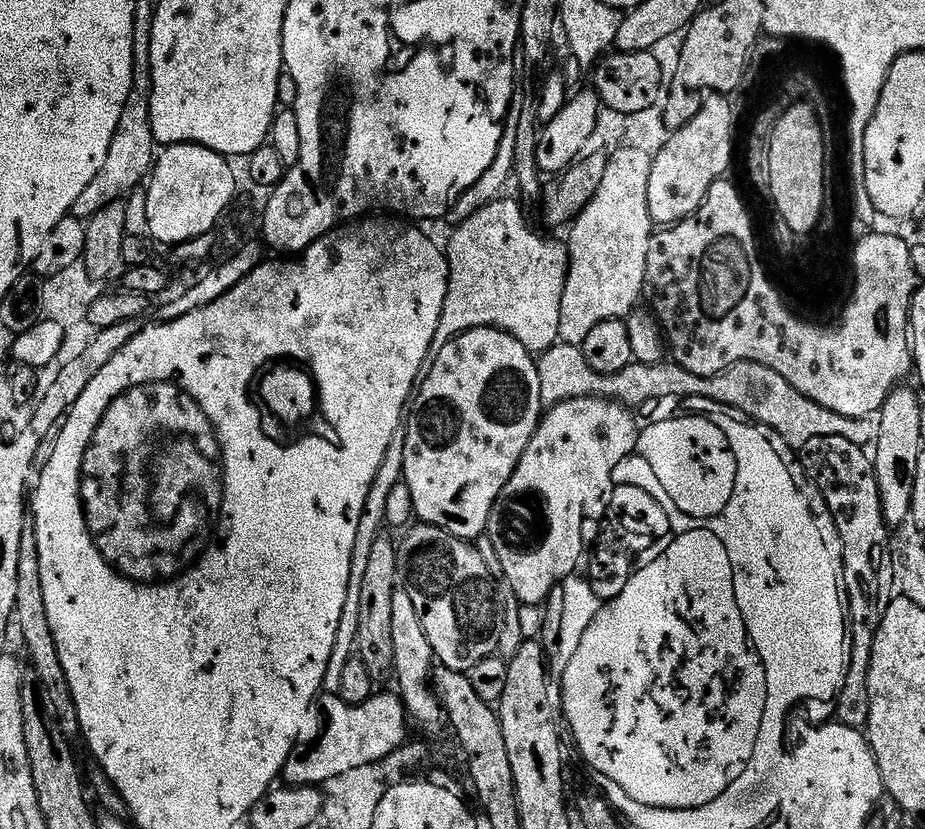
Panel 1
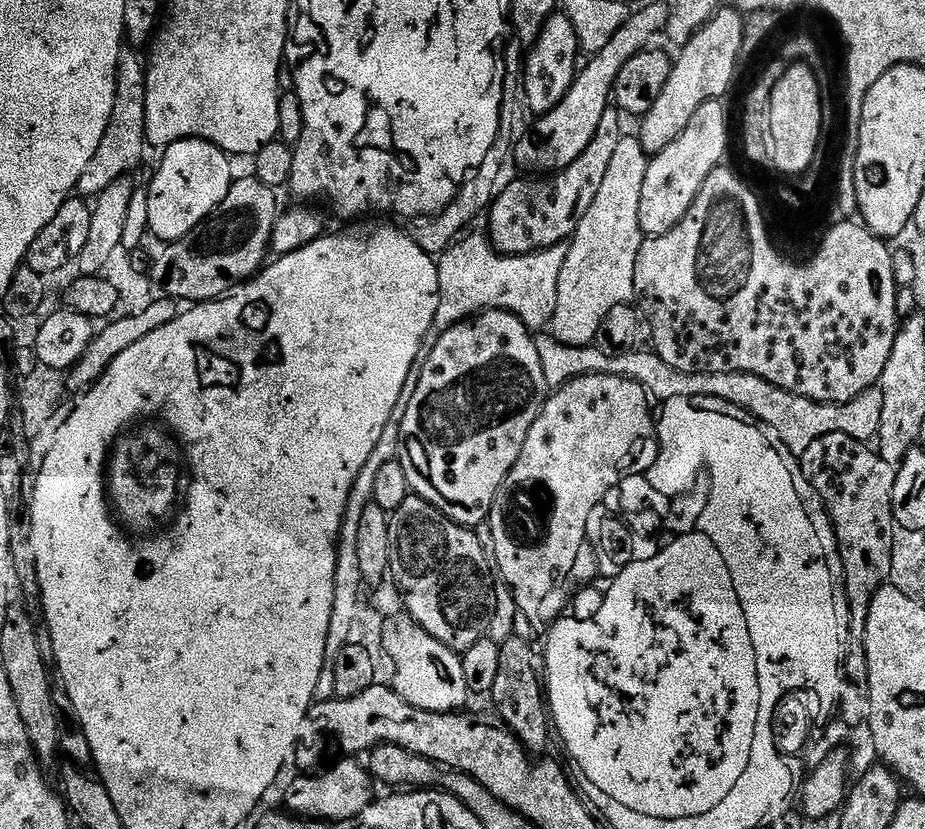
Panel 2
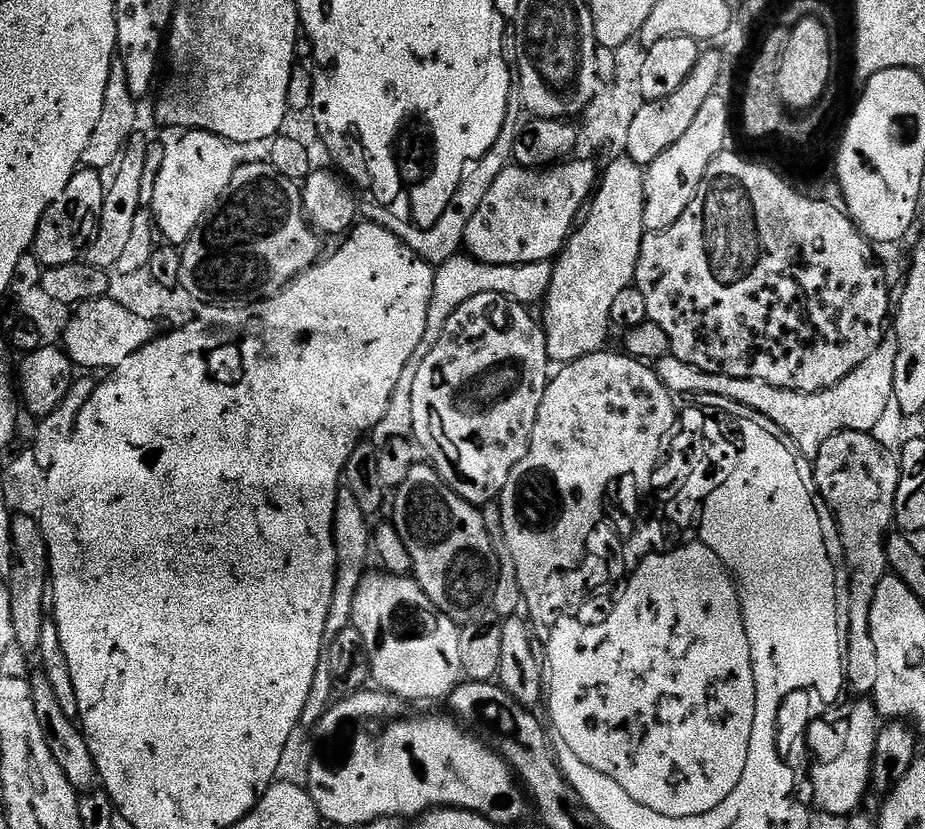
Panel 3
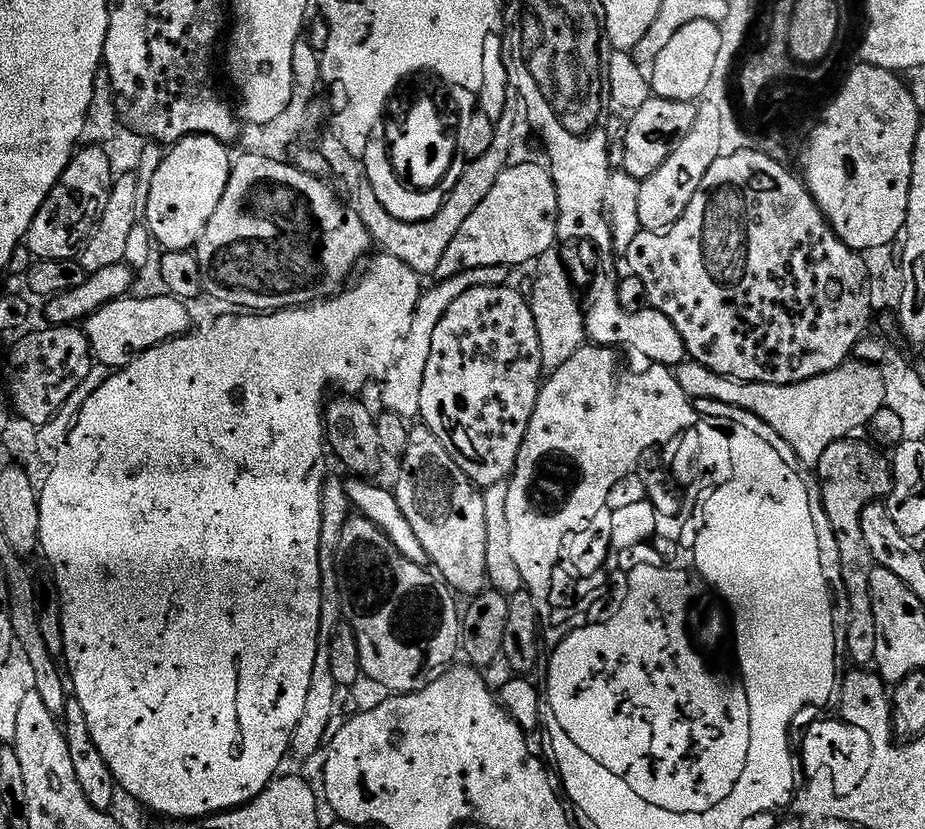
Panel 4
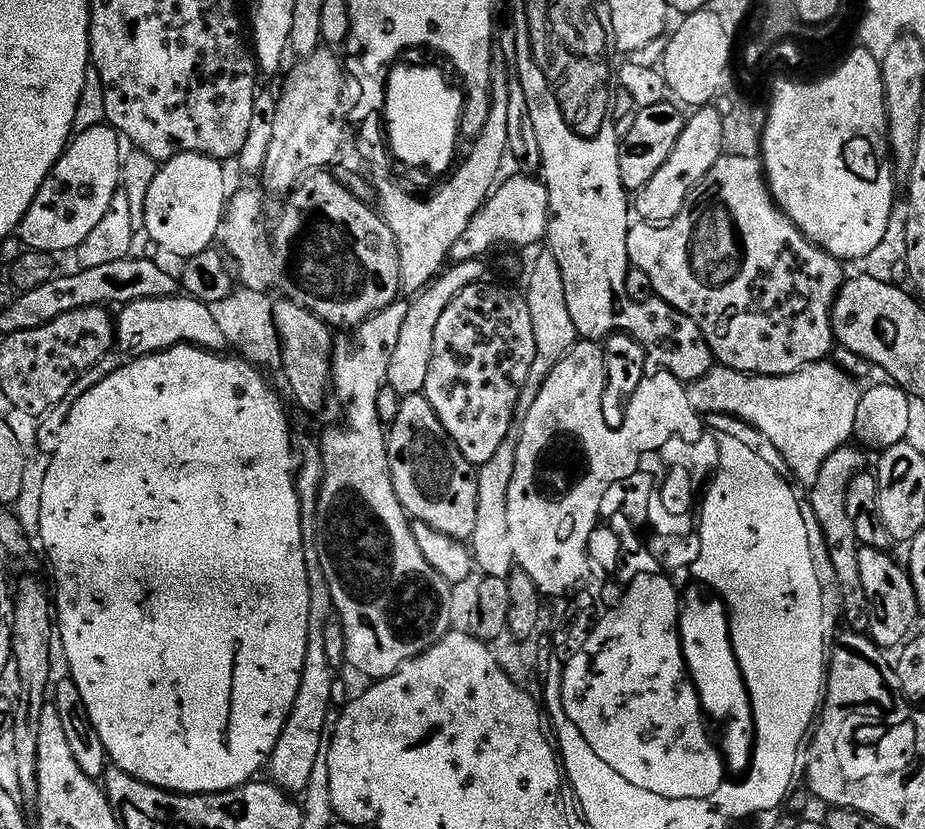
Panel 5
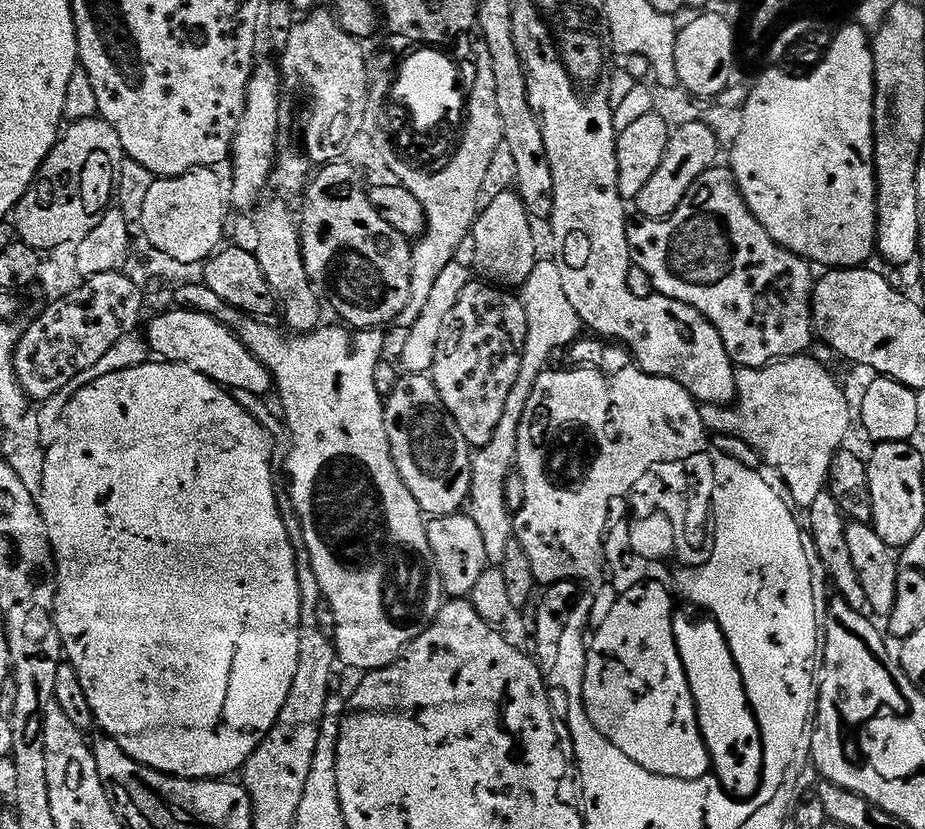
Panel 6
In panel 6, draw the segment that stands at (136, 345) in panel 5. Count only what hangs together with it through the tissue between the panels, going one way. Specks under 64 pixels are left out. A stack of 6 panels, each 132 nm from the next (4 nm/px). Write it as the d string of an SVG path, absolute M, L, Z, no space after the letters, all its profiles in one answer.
M184 306L177 307L175 310L177 312L164 312L161 316L154 317L148 324L148 332L146 331L149 349L155 355L157 352L160 355L157 357L161 361L190 366L209 376L215 384L220 384L233 393L238 390L246 390L255 396L267 397L273 391L274 381L270 370L262 366L258 358L254 358L252 351L242 343L233 329L226 327L222 322L218 322L213 316L208 316L204 312L193 312Z

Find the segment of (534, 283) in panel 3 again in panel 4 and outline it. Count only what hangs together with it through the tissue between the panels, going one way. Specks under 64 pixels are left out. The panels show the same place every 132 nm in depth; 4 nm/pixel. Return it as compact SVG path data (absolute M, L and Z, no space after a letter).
M492 267L470 269L464 273L440 283L433 283L433 288L421 295L418 306L414 310L414 318L410 322L410 330L404 334L404 342L400 345L400 356L392 368L387 369L388 381L380 392L383 411L400 415L403 420L412 422L419 417L422 402L422 378L426 378L426 362L430 362L430 345L434 343L434 330L438 330L438 322L466 294L471 288L485 288L486 286L504 286L509 283L507 267Z

